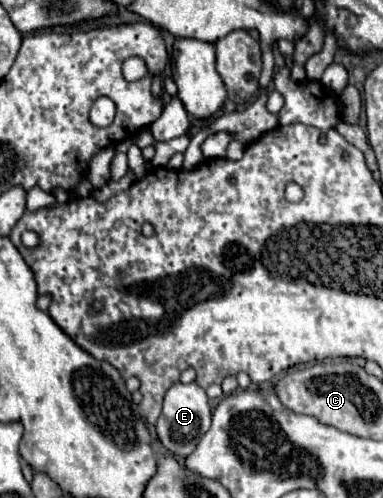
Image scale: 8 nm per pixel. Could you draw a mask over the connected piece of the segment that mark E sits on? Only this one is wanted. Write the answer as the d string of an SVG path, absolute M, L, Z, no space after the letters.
M191 382L191 384L173 384L163 400L163 412L157 420L157 436L161 440L161 444L175 456L185 458L189 456L195 446L199 444L199 440L203 438L203 434L209 430L211 426L211 408L209 408L209 398L205 394L205 390Z

